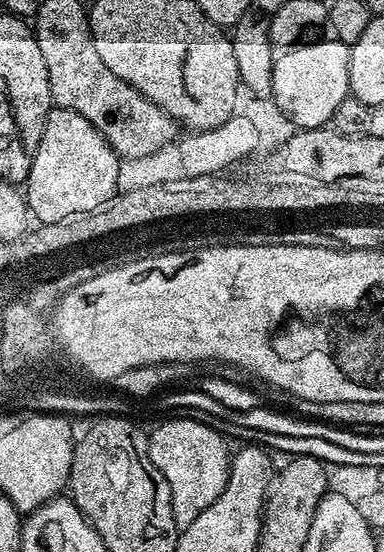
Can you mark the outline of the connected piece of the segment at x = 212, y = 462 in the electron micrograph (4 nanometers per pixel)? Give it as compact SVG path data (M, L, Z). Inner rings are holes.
M199 417L173 418L164 420L161 426L150 430L148 437L149 458L166 478L173 502L173 516L177 527L194 524L218 496L228 487L230 449L225 435ZM202 421L202 422L199 422Z

